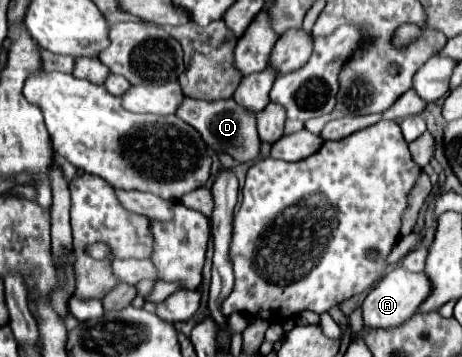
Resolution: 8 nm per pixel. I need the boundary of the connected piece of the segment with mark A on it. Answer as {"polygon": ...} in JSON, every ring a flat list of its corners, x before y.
{"polygon":[[401,266,391,268,375,286,373,290,367,294,367,298,361,304,361,314,363,314,363,330,367,332,371,330,379,330,379,328,397,328,403,322,407,322,413,314,415,308,423,302,423,296,427,296,429,288,427,288,427,276,423,276,423,272,413,274,403,270]]}

